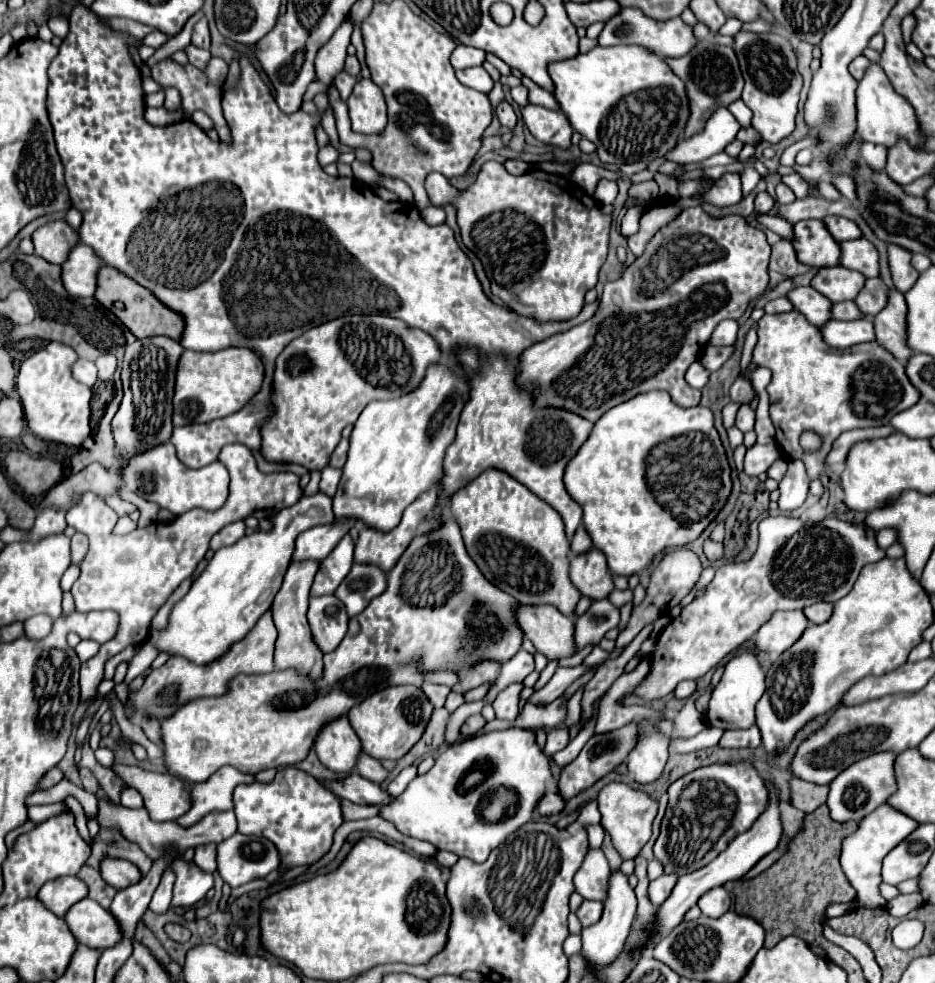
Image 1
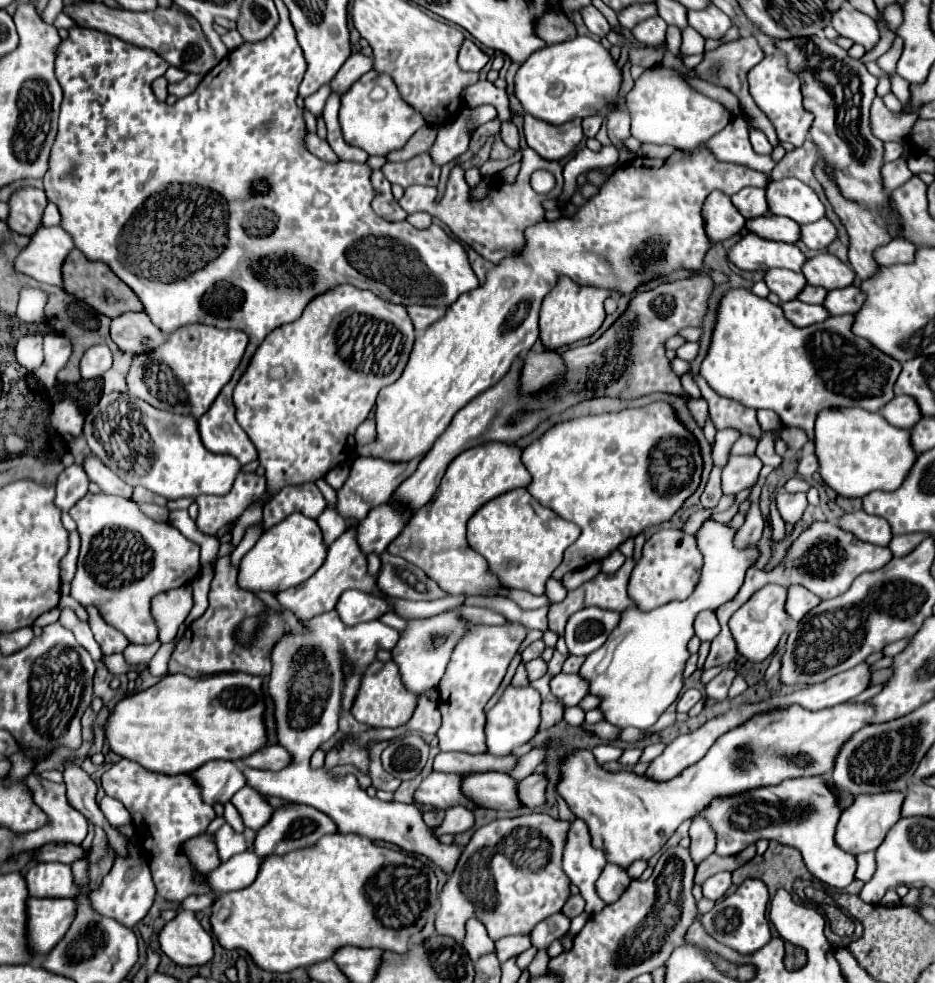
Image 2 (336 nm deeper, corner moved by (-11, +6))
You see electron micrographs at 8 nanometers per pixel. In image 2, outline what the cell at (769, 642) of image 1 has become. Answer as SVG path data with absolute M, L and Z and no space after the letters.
M768 583L732 615L730 631L742 657L746 657L748 661L764 661L768 655L774 653L780 637L784 635L784 621L788 617L784 611L784 603L786 603L786 589L782 585Z

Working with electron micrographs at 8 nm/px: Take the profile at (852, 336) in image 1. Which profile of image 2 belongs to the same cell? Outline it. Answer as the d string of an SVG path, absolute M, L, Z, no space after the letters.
M798 299L780 303L780 307L784 311L784 317L792 325L798 325L798 327L808 327L812 323L818 323L818 321L824 321L826 317L830 317L826 313L826 309L822 309L822 305L808 305L808 303L802 303Z

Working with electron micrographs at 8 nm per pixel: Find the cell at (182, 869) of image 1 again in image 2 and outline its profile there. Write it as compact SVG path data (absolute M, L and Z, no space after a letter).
M228 823L222 825L220 831L216 833L216 843L218 843L218 849L220 849L222 861L228 861L232 855L238 855L238 853L248 849L244 835L236 833Z

